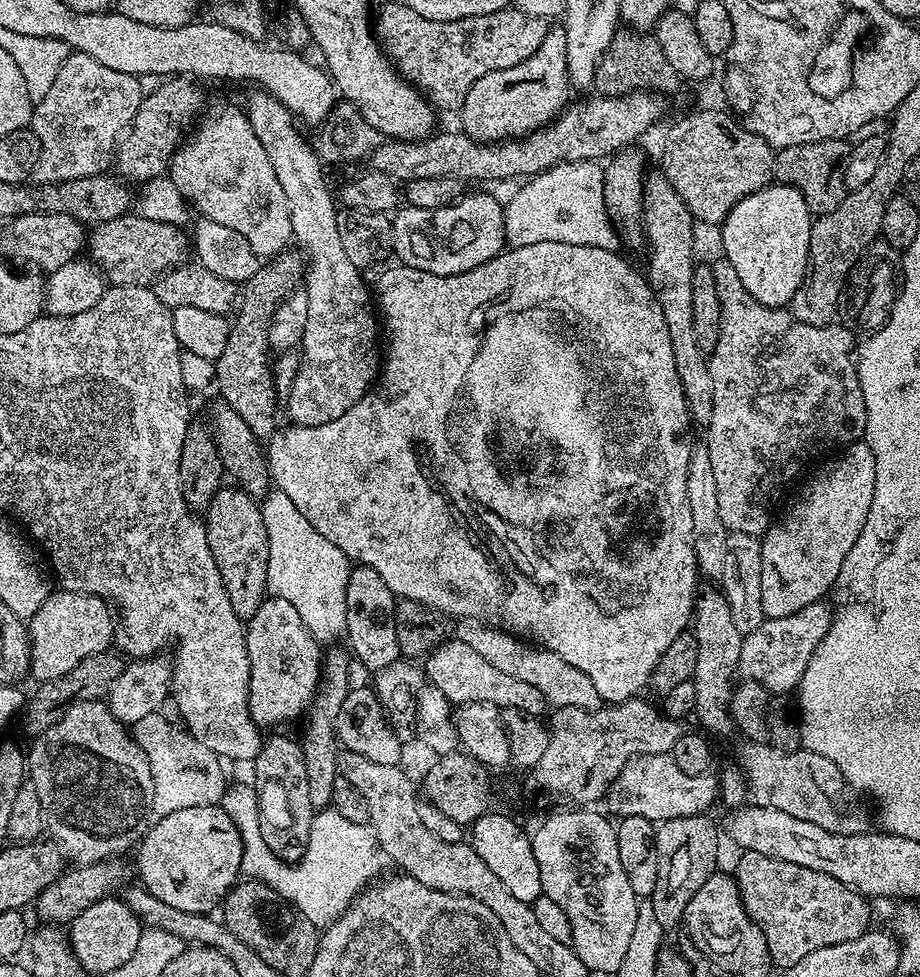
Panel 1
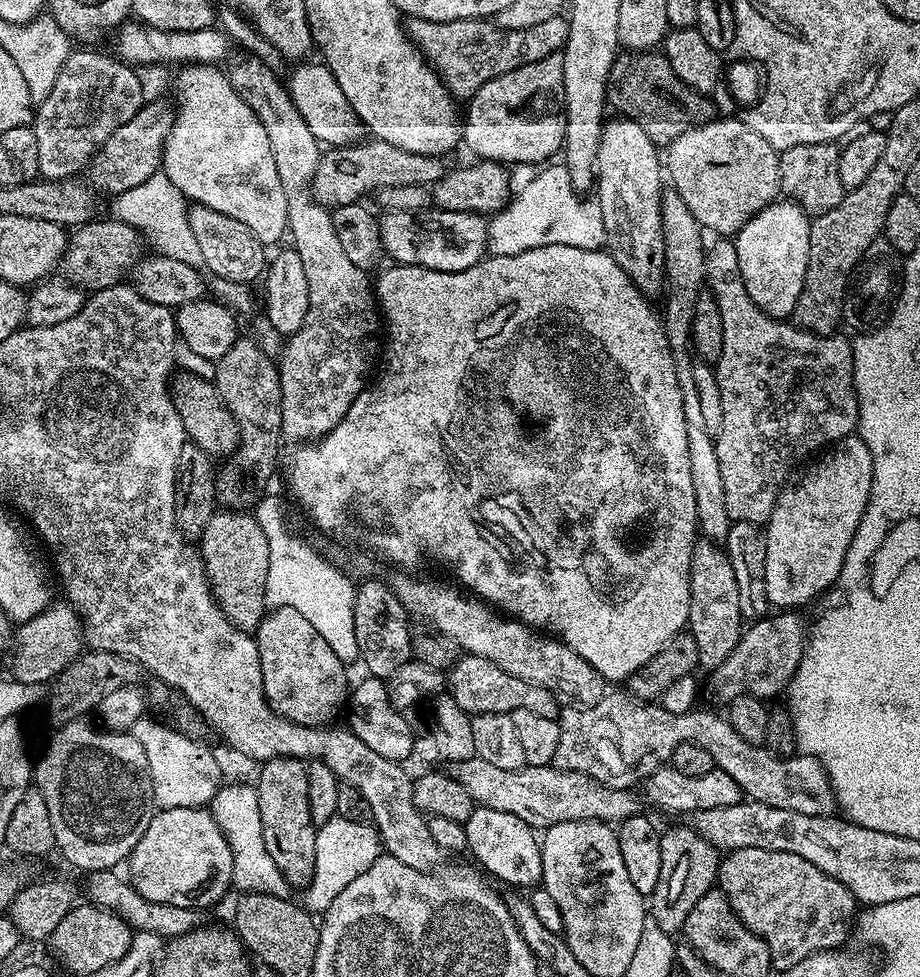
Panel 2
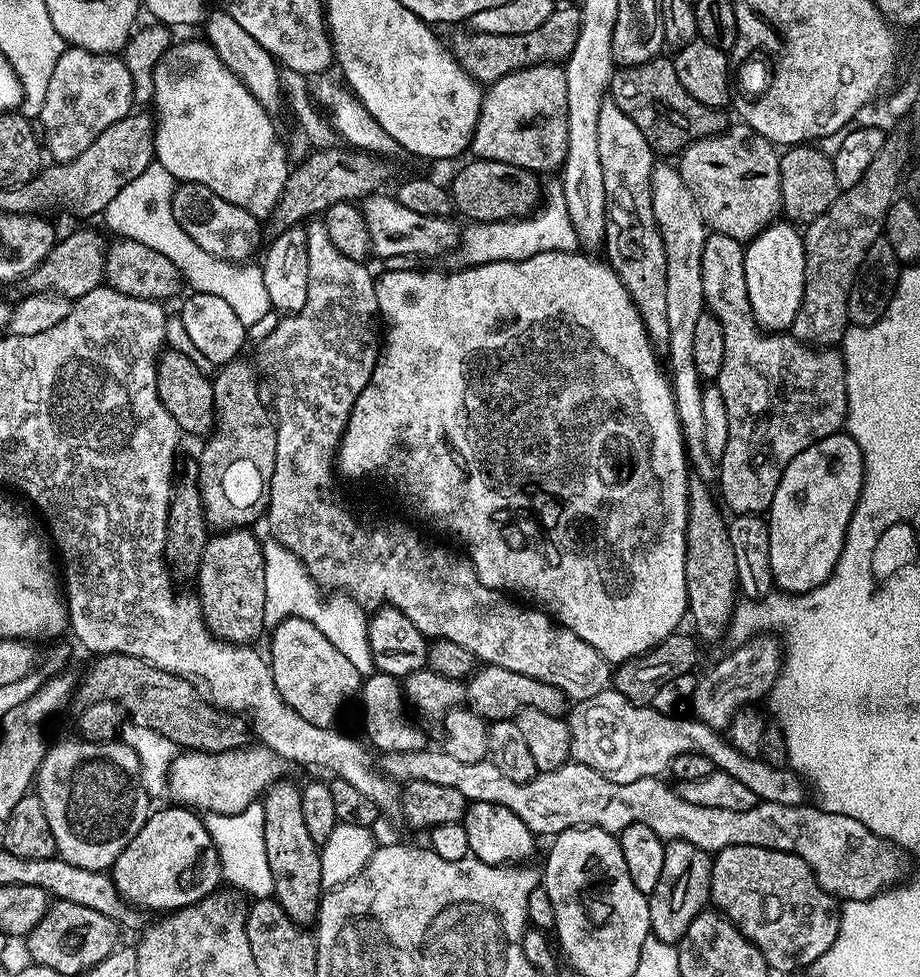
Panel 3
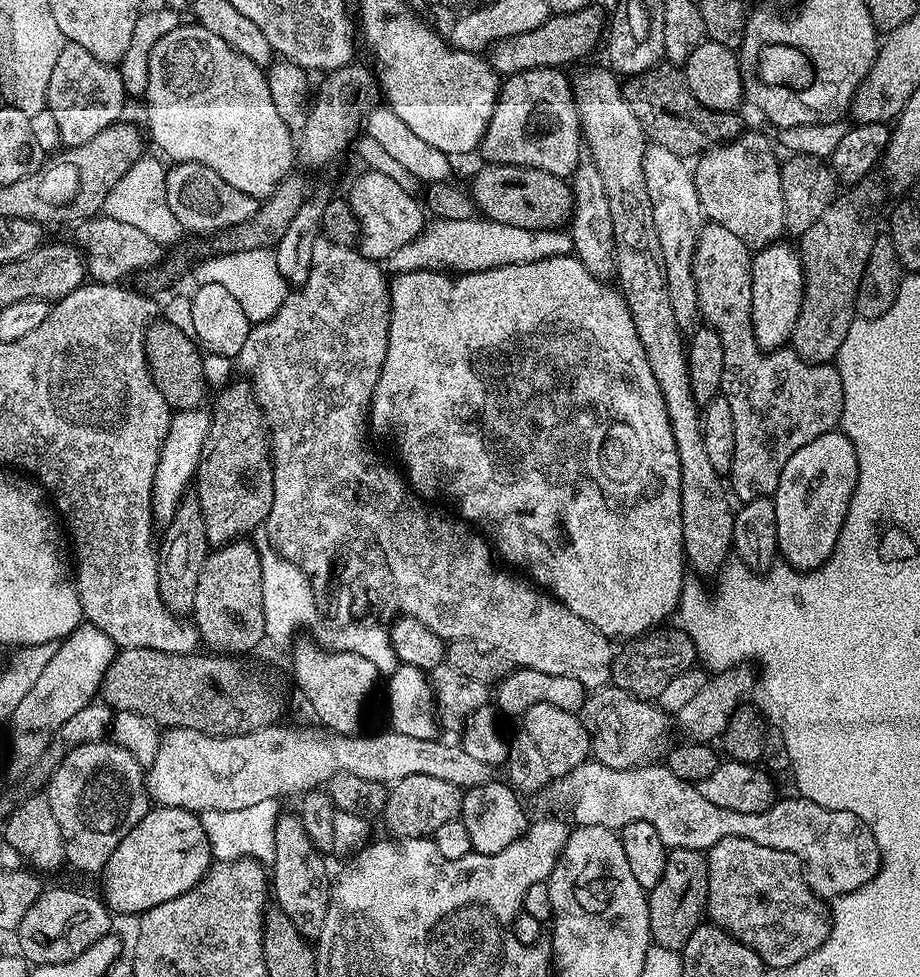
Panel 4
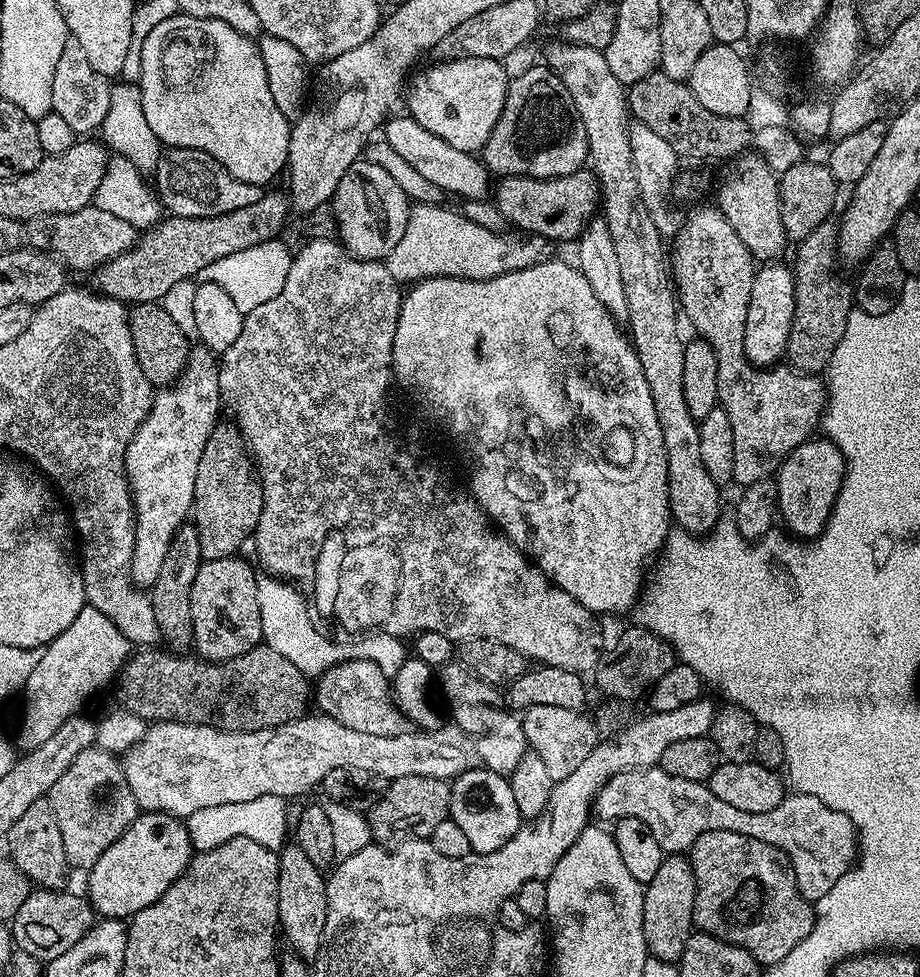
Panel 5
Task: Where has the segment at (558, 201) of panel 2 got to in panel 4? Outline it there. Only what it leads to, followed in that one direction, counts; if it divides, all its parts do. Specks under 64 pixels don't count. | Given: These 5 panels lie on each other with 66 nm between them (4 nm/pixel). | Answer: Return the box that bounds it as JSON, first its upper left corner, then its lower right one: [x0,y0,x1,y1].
[386,218,572,274]

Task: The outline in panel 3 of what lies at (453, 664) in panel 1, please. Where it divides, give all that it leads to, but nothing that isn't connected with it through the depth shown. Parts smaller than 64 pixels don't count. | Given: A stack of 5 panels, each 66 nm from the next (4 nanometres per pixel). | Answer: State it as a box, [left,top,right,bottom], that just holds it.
[466,664,570,722]

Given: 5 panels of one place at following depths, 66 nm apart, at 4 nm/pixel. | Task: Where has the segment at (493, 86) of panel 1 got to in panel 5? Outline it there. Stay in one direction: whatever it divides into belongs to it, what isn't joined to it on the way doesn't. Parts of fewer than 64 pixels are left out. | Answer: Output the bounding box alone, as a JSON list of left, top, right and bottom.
[482,66,588,178]

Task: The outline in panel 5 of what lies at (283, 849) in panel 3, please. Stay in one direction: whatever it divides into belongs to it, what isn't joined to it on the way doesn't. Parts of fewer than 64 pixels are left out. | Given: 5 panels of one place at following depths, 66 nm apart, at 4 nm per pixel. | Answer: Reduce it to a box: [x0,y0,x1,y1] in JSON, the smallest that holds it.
[278,842,328,961]

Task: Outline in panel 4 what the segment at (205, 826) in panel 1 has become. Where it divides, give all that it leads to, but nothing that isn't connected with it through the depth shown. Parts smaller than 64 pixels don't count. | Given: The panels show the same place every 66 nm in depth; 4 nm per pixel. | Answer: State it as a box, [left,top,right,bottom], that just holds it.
[102,806,213,917]

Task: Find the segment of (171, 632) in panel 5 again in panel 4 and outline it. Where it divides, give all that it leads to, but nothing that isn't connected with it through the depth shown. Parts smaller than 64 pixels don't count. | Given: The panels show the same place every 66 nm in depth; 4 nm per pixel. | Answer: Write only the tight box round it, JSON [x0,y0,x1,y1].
[158,494,210,618]

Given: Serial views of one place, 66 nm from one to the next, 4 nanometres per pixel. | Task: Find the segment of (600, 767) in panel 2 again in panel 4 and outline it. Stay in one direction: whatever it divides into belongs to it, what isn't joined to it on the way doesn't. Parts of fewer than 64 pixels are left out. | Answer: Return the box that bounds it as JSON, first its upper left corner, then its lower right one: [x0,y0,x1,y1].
[578,686,669,768]

